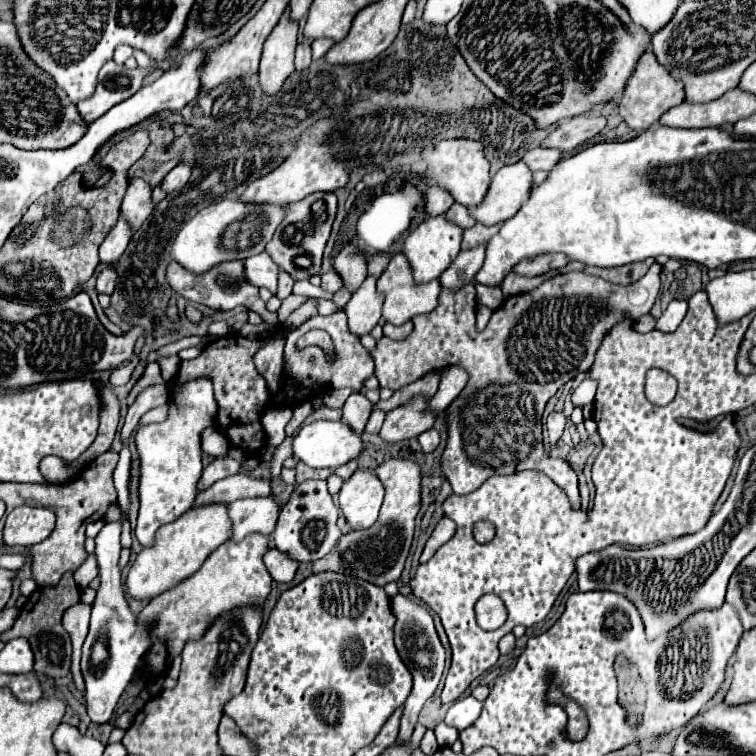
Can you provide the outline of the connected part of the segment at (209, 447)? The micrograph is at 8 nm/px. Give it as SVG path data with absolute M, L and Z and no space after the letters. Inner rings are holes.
M206 427L204 429L204 435L202 435L202 449L204 449L204 453L220 457L220 455L228 453L228 447L230 447L228 439L216 427Z

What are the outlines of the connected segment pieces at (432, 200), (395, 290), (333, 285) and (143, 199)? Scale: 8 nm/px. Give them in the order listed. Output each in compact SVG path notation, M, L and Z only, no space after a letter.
M430 187L426 191L426 201L424 201L424 211L428 217L438 217L444 215L450 205L454 203L454 199L450 199L450 195L446 195L444 191L440 191L440 187Z
M398 253L390 259L388 267L380 275L380 279L376 281L376 289L378 289L378 293L382 293L386 297L384 299L384 321L388 321L392 325L402 325L418 313L428 313L430 309L434 309L438 305L436 301L440 295L438 279L430 281L430 283L422 283L422 285L414 283L414 279L410 275L410 267L406 265L406 257L402 253Z
M328 271L328 273L322 275L322 285L320 285L320 287L322 287L324 291L328 291L328 293L336 293L336 291L342 287L342 279L340 279L338 273Z
M134 177L128 181L128 189L122 199L120 213L124 215L124 219L132 231L138 231L138 227L142 227L142 223L154 209L154 205L150 203L150 191L152 189L144 179Z

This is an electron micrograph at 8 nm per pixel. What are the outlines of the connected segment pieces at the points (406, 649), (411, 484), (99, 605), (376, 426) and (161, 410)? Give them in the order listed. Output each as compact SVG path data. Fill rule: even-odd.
M396 595L396 597L392 597L392 613L396 615L396 627L394 627L396 649L398 649L402 661L406 663L406 667L410 669L410 673L414 677L414 689L412 689L410 697L404 703L404 715L402 715L400 733L398 733L398 739L396 739L400 745L406 745L406 743L410 743L414 725L418 723L418 713L420 713L422 705L436 691L438 681L442 677L442 671L444 671L444 647L442 647L440 637L438 637L438 633L434 629L432 615L424 607L420 607L418 603L410 601L404 595Z
M388 459L376 469L376 475L386 489L378 521L370 529L350 531L342 535L328 555L312 563L312 573L348 573L380 587L400 579L414 537L414 519L420 511L420 467L408 459Z
M106 523L96 535L96 557L100 567L102 585L98 587L98 595L92 603L92 621L90 633L82 647L82 675L86 681L86 707L88 717L94 723L110 721L116 701L130 683L136 673L136 665L140 663L144 651L148 649L146 639L142 639L142 627L136 623L136 615L128 609L120 587L120 523Z
M374 410L371 413L370 418L367 422L367 425L365 427L365 432L371 432L372 434L379 433L382 427L385 415L386 413L384 413L384 411Z
M160 405L151 411L144 414L139 423L140 425L147 425L150 423L158 423L162 422L166 419L168 416L168 406L166 405Z

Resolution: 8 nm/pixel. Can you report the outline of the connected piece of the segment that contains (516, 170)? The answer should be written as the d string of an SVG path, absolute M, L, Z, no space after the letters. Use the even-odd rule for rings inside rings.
M522 161L506 165L492 177L482 203L468 209L468 213L486 227L498 225L520 209L520 203L528 199L530 189L532 171Z

